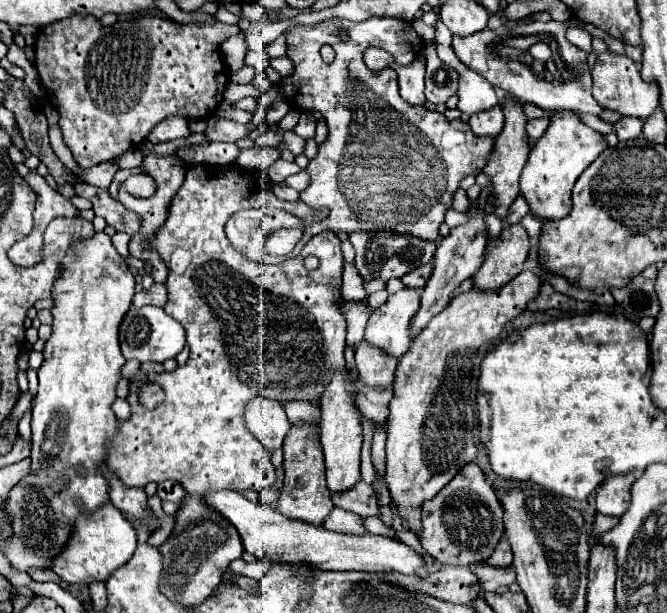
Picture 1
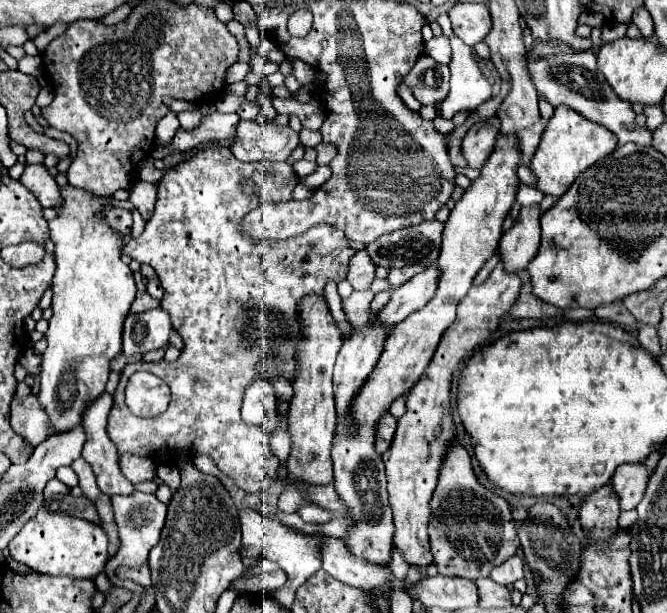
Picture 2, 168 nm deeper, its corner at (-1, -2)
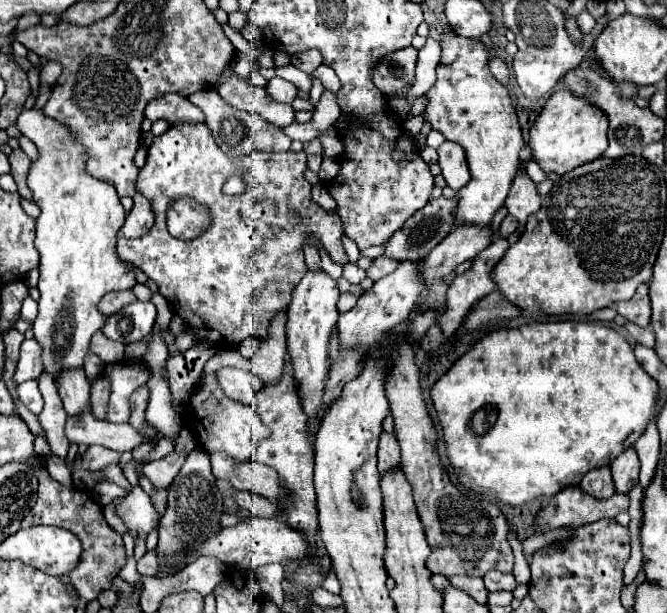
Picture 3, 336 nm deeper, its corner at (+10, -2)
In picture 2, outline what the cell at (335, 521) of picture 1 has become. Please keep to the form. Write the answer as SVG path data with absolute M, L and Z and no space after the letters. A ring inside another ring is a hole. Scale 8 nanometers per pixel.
M304 505L298 515L306 521L306 523L328 523L330 521L330 511L324 511L322 507L316 505Z

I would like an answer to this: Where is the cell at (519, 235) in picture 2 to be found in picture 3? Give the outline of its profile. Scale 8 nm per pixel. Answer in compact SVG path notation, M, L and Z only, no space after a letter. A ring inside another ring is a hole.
M519 169L519 173L515 175L513 185L509 189L509 195L505 199L505 207L519 221L517 233L521 233L525 229L527 217L531 213L539 211L539 207L541 207L541 195L537 191L537 185L529 179L529 175L527 175L525 169Z

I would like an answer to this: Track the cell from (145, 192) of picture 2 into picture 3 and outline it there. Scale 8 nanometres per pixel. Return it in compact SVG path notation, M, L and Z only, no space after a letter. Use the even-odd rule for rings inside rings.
M135 193L133 197L133 209L129 211L123 227L121 227L121 235L127 237L127 239L133 239L133 237L141 237L145 235L151 227L153 227L153 221L155 221L155 215L153 215L153 207L149 203L149 199L145 199L143 195Z

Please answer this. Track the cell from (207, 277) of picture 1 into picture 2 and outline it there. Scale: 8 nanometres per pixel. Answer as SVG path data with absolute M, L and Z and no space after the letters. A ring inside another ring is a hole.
M206 145L204 151L198 151L190 161L170 169L158 183L158 201L152 219L146 223L144 233L138 239L132 239L124 245L124 253L136 261L152 265L158 273L164 287L164 299L160 301L162 309L170 313L174 329L184 339L184 351L174 363L132 363L120 373L120 385L114 393L114 407L108 415L108 437L118 449L118 455L124 453L160 459L164 463L176 463L176 457L186 459L206 455L216 467L232 477L238 487L248 493L260 493L270 489L278 481L278 459L270 451L270 441L264 431L242 423L240 405L244 391L252 385L252 379L264 377L258 371L258 363L268 367L266 379L284 377L292 383L296 379L296 313L300 299L308 295L324 295L328 281L344 281L348 273L348 261L354 255L354 249L346 245L344 233L325 223L320 223L296 239L284 243L252 243L240 233L242 217L260 207L262 203L284 203L290 201L292 189L298 185L298 175L288 163L242 163L238 161L228 147ZM252 179L256 183L254 193L242 189L242 181ZM326 229L324 236L317 231ZM134 371L150 371L158 375L172 391L170 407L158 417L146 419L136 417L124 403L124 389Z

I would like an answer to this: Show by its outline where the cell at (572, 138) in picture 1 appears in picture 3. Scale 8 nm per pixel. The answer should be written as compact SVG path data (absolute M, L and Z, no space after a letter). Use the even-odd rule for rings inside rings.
M559 89L547 99L545 109L535 119L529 145L535 161L545 173L567 173L581 163L597 159L607 149L607 129L609 121L599 107L583 101L567 89Z

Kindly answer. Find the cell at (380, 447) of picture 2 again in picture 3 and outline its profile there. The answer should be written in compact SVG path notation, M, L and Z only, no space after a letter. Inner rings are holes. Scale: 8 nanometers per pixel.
M383 433L381 441L379 441L379 473L389 473L393 469L397 469L401 465L401 451L399 451L399 443L393 435Z

